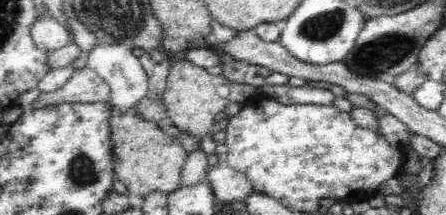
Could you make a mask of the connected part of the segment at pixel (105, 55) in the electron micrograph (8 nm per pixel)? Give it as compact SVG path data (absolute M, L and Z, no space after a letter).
M99 41L95 49L85 53L85 58L87 59L86 66L95 70L97 75L104 79L109 86L111 107L127 113L129 109L135 107L141 99L146 97L149 77L141 66L139 58L133 54L132 49L122 45L108 45Z

